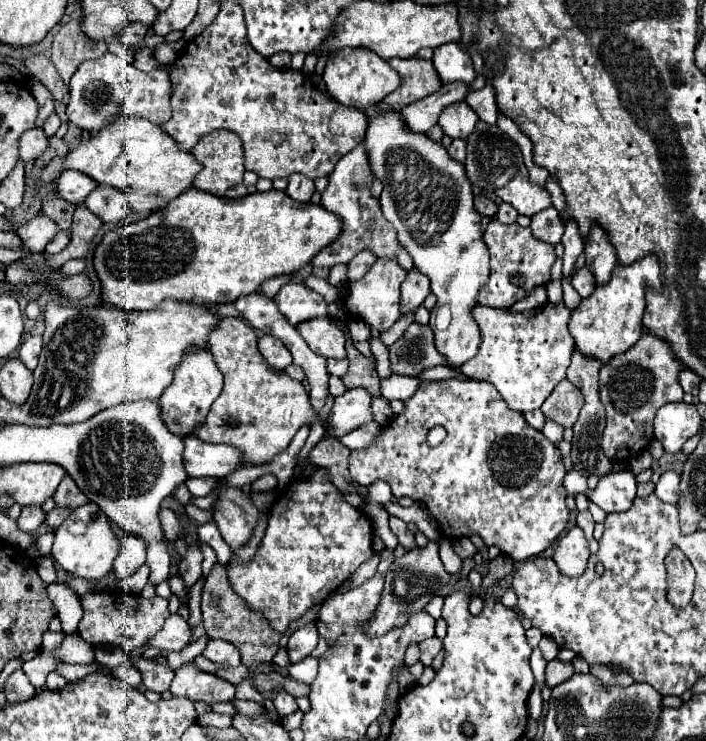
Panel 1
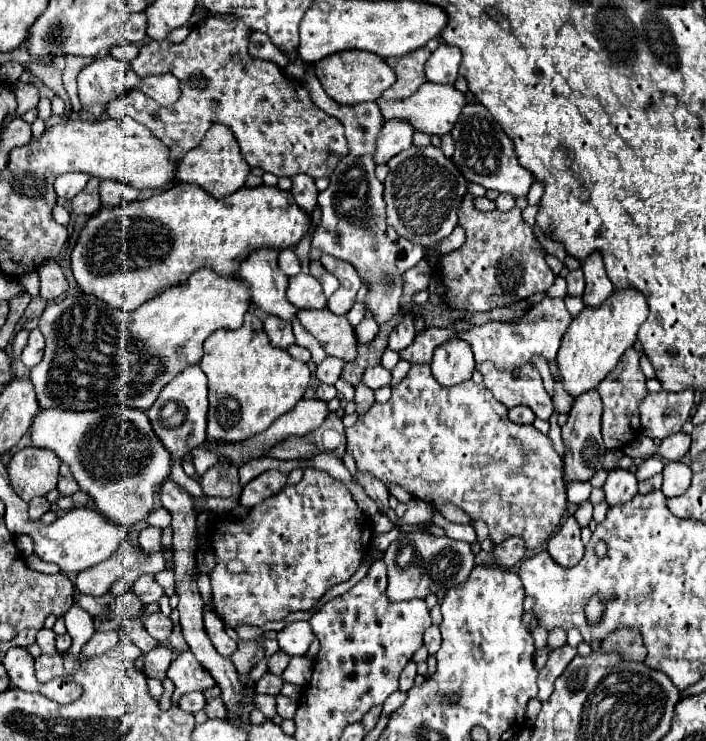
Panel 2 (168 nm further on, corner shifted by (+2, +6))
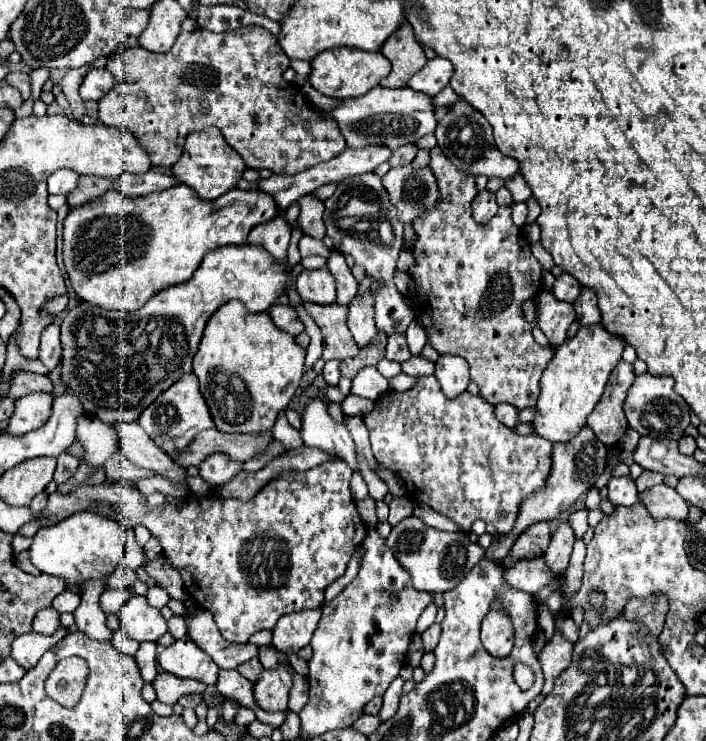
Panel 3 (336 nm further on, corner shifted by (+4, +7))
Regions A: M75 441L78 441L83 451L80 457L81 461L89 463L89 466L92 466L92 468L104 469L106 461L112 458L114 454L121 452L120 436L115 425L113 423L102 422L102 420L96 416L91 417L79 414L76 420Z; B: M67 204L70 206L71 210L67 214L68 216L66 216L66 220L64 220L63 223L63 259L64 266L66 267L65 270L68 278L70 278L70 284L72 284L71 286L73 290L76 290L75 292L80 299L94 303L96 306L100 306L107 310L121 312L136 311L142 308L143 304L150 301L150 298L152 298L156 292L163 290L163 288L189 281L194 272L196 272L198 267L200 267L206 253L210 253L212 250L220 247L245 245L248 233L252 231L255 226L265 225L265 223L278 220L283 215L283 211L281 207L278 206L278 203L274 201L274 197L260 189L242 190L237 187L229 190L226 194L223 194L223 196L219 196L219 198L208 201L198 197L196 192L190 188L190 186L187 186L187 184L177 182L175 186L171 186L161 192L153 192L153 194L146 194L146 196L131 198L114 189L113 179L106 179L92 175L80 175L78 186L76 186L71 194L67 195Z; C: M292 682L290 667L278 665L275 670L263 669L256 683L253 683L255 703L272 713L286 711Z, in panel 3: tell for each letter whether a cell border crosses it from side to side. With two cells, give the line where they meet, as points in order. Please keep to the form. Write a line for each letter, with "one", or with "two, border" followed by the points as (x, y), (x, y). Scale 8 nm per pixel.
A: one
B: two, border (113, 187), (84, 205), (70, 208)
C: one

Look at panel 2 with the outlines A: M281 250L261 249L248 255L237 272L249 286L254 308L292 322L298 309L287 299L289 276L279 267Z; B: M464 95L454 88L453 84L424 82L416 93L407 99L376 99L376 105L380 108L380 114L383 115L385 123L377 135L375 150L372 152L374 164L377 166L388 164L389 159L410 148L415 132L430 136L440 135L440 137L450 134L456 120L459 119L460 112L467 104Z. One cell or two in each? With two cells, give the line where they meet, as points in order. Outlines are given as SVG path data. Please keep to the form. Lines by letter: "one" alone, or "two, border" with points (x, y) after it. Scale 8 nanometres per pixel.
A: one
B: two, border (385, 121), (388, 119), (404, 120), (414, 132)

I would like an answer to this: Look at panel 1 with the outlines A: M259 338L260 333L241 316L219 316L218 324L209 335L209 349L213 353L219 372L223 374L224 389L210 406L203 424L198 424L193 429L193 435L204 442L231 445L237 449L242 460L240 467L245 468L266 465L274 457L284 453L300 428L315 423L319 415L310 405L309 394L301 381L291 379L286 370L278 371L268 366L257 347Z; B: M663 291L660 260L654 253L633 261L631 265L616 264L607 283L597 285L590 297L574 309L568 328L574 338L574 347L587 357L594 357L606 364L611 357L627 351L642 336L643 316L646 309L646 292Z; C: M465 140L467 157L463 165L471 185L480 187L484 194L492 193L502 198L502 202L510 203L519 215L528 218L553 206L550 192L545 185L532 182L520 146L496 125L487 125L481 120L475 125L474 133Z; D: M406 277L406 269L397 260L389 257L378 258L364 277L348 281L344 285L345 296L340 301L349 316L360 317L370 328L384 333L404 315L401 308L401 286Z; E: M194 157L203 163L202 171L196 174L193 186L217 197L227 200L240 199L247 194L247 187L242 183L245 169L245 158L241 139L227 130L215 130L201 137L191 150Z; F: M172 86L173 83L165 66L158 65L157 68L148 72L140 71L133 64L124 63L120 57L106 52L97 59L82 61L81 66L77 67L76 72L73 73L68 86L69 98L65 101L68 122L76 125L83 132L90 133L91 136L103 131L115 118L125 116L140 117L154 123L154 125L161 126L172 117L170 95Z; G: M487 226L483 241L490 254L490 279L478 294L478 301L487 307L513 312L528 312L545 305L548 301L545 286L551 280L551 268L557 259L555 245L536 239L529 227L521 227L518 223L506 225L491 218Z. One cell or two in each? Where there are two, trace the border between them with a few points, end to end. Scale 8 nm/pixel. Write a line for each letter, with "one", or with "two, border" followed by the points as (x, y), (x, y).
A: one
B: one
C: one
D: one
E: one
F: one
G: two, border (544, 286), (542, 284), (536, 286), (508, 308)

